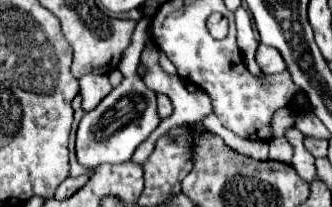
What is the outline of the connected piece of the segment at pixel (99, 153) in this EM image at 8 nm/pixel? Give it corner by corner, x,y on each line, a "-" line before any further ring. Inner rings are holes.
142,18
134,30
132,36
132,46
124,52
118,70
124,74
124,82
116,86
92,112
86,112
76,134
76,156
78,162
84,164
88,170
96,168
98,164
110,162
110,164
120,164
132,158
136,148
160,126
162,118
158,116
156,108
156,92
152,92
138,76
136,68
140,64
142,56
142,44
150,38
150,20

